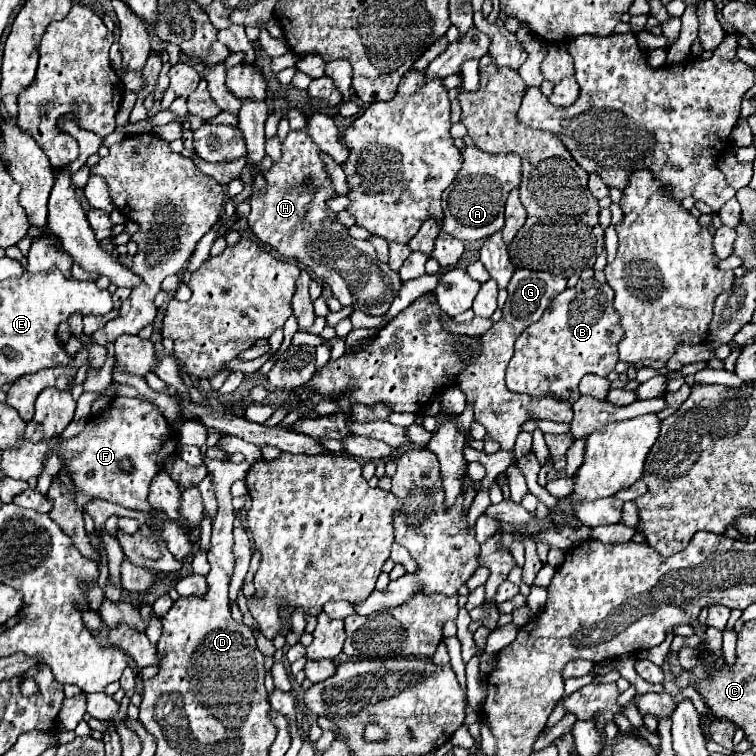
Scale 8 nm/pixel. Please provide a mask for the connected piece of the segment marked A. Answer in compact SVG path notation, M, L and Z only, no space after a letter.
M476 147L462 149L462 169L456 181L442 193L444 225L442 231L462 239L478 241L504 227L504 203L508 193L520 185L520 157L510 155L490 155Z

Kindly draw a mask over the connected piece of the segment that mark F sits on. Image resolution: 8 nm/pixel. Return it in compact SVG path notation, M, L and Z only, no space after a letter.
M114 397L112 405L94 415L80 435L62 443L60 457L74 487L86 497L148 511L148 487L174 451L178 451L176 435L154 405L140 399Z

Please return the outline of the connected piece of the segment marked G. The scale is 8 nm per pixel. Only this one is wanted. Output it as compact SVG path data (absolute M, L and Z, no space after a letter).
M517 269L516 273L512 275L510 279L510 285L508 285L508 301L502 309L504 317L492 325L492 329L488 329L482 337L480 337L480 343L482 343L482 353L476 357L476 361L472 363L472 367L468 367L468 371L462 371L460 377L456 377L456 383L458 387L464 391L464 395L468 399L474 401L474 419L480 421L488 435L498 441L502 445L502 449L514 449L518 433L522 431L522 425L530 419L542 419L546 417L548 421L556 421L556 423L570 423L572 421L572 407L566 403L566 401L552 401L552 397L524 397L524 395L518 395L518 393L512 393L508 391L506 383L504 383L504 373L506 373L506 365L514 353L514 341L516 337L528 327L532 325L534 321L538 321L542 317L542 313L548 309L548 305L552 303L552 299L562 293L566 289L566 283L568 279L564 275L552 275L552 273L543 271L530 271L530 269Z

